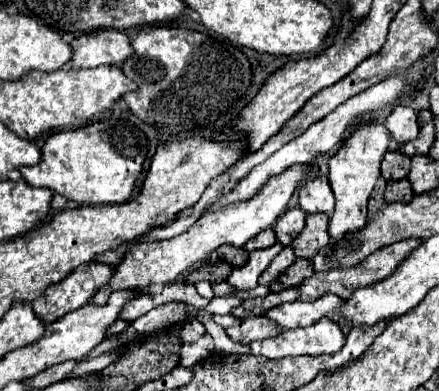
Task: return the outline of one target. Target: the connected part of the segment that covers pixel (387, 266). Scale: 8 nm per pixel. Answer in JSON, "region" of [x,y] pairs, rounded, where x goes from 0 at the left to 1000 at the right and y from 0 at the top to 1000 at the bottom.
{"region":[[[941,609],[913,614],[913,619],[886,624],[886,629],[868,634],[868,639],[859,639],[859,645],[850,645],[845,655],[836,655],[822,675],[813,675],[813,680],[804,680],[804,685],[754,685],[754,691],[740,691],[740,696],[731,696],[731,701],[718,696],[708,711],[699,711],[699,716],[690,716],[681,731],[672,731],[672,737],[681,742],[681,762],[686,762],[690,772],[699,772],[699,767],[722,767],[722,762],[736,757],[736,752],[763,752],[763,757],[772,757],[777,767],[790,767],[790,757],[800,757],[809,737],[827,737],[831,726],[850,726],[854,716],[872,716],[877,706],[895,701],[900,685],[904,685],[904,675],[913,675],[913,665],[923,665],[923,655],[927,655],[941,634],[950,634],[950,624],[954,624],[954,614],[941,614]]]}

